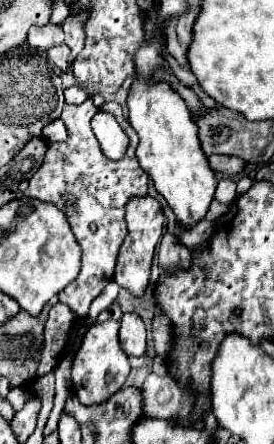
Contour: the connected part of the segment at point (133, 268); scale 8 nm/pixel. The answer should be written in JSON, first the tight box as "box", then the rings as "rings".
{"box":[113,195,167,297],"rings":[[[151,195],[145,197],[131,197],[125,205],[125,221],[129,227],[129,233],[121,245],[119,257],[117,257],[117,267],[115,267],[115,275],[113,281],[119,283],[123,289],[127,289],[131,295],[141,297],[149,285],[149,267],[151,267],[151,259],[153,259],[153,251],[155,245],[159,243],[163,229],[167,225],[161,203],[157,199],[153,199]]]}

